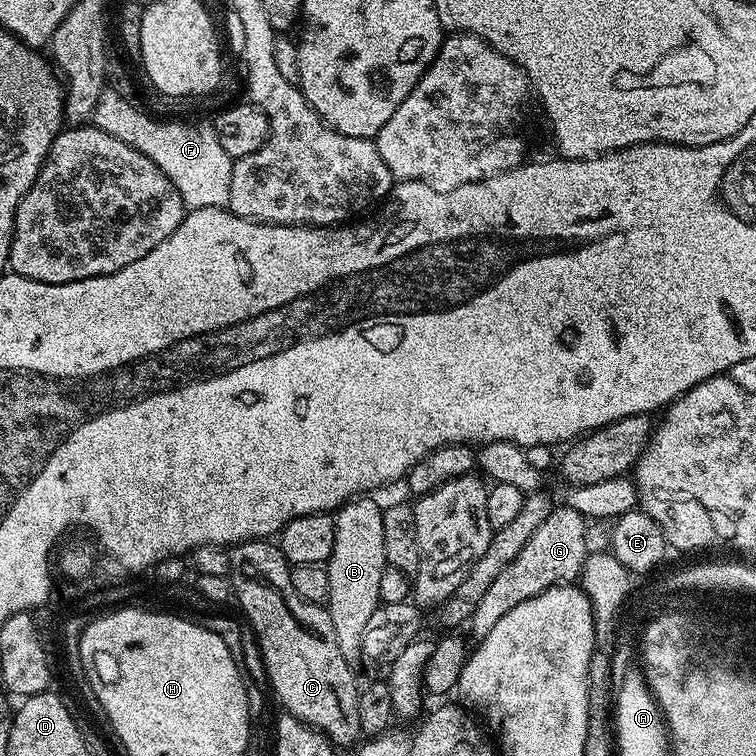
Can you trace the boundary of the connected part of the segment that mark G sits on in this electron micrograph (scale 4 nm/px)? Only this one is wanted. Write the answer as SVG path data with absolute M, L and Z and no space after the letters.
M567 506L553 507L546 522L542 522L542 526L534 530L530 542L522 546L518 558L514 558L514 562L510 562L510 566L506 566L498 578L494 578L490 590L486 590L482 602L478 602L478 610L474 610L470 621L470 629L476 638L490 634L490 630L494 630L494 622L498 622L502 614L514 610L518 602L526 602L526 598L534 598L554 584L563 584L579 577L589 553L584 541L587 528L586 518L578 514L578 510Z

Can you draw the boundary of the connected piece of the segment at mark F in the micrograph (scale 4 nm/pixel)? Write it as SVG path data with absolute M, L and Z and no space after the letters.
M106 90L98 98L98 106L94 106L91 123L106 130L106 134L114 134L114 138L126 142L126 146L134 146L134 150L146 154L146 158L170 178L185 209L225 207L230 198L232 159L218 143L215 127L211 123L179 124L176 120L155 120L136 106L115 90Z

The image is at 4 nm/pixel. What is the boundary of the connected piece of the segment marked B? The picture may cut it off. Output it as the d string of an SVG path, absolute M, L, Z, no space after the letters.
M368 494L353 498L334 513L334 550L326 565L330 578L326 607L336 627L338 646L346 654L360 652L362 630L370 622L370 614L381 607L379 583L385 568L389 567L386 546L382 546L384 508L372 499Z

